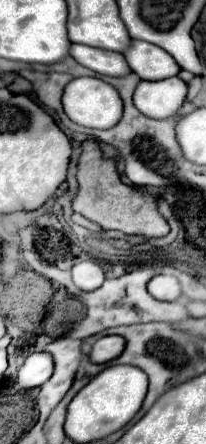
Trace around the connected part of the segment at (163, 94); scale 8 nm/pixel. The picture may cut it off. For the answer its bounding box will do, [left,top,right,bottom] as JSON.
[133,77,187,119]

